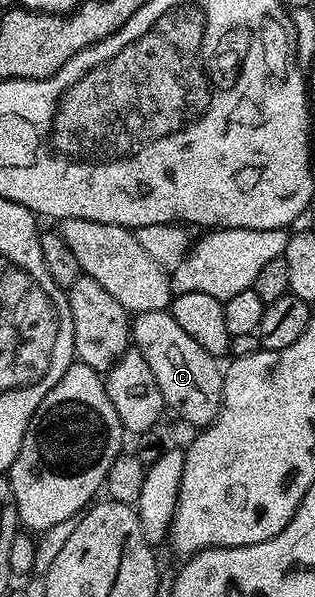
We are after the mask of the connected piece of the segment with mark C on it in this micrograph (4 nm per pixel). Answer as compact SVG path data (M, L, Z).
M169 310L144 312L135 314L132 319L132 343L136 350L148 361L148 369L152 369L152 377L156 377L156 385L160 385L160 393L164 397L166 407L174 410L186 423L191 423L194 429L209 427L218 416L218 410L222 407L222 377L223 368L218 368L219 360L209 355L170 315Z

